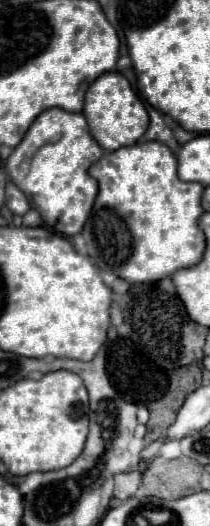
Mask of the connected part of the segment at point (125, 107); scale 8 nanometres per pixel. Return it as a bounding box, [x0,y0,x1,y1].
[82,72,148,152]

